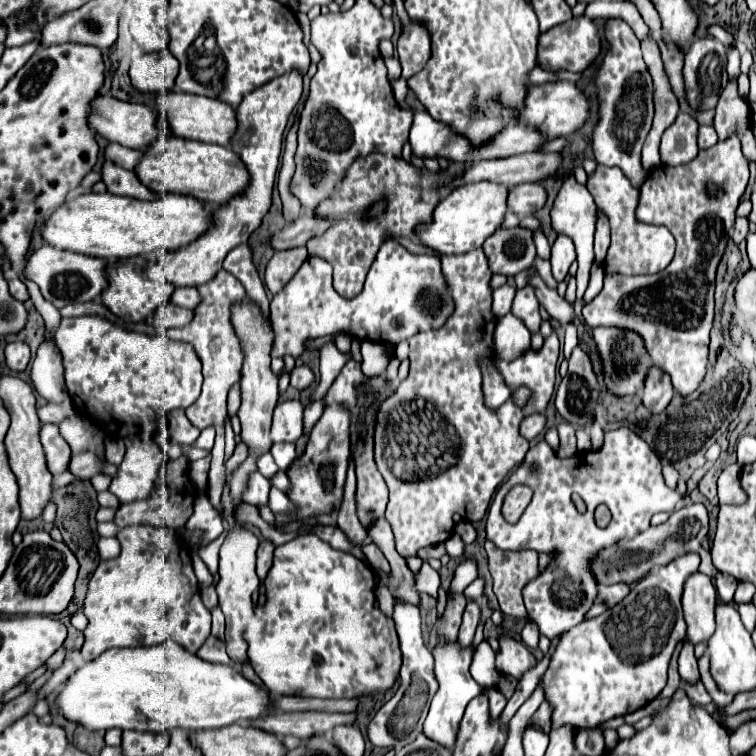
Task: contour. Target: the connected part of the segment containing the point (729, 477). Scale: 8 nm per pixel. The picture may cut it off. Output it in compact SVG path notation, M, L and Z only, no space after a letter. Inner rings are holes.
M737 464L726 466L717 480L719 506L741 505L746 502L746 492L740 486L741 467Z

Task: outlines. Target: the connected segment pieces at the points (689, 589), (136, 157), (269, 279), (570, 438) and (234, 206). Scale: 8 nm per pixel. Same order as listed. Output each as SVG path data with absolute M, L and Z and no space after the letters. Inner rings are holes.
M692 574L684 584L682 608L686 620L686 640L692 644L708 642L714 632L714 610L716 610L716 586L714 578L706 574Z
M110 142L108 148L106 148L106 160L112 160L114 164L118 164L126 170L136 170L136 164L140 162L140 156L142 156L142 152L120 146L116 142Z
M290 248L284 252L276 252L272 256L272 260L266 266L266 274L264 274L264 282L268 286L268 290L280 290L282 284L288 282L288 278L294 276L294 272L300 270L300 266L304 264L304 260L308 258L306 248Z
M562 422L558 426L558 434L560 434L560 450L558 450L558 456L560 458L566 458L566 456L574 456L578 452L576 448L576 434L574 434L574 428L566 422Z
M292 68L292 72L286 72L284 76L278 76L276 80L270 80L268 84L262 84L260 88L252 90L252 94L244 96L244 100L236 110L238 132L234 134L230 148L244 160L250 172L250 186L246 188L244 194L232 198L226 206L214 212L212 228L196 242L176 252L160 252L154 260L150 260L150 264L146 266L148 274L160 272L164 280L174 284L176 288L200 286L212 280L212 276L216 276L216 272L222 270L222 262L232 248L248 242L248 236L260 226L264 214L272 204L272 186L280 162L284 130L292 110L300 102L300 96L302 96L302 74L296 72L296 68Z

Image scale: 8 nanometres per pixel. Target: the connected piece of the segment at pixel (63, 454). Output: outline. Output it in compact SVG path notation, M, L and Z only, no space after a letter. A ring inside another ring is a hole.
M42 424L40 428L40 440L46 452L46 462L52 474L60 474L68 468L70 462L70 446L62 438L58 424Z

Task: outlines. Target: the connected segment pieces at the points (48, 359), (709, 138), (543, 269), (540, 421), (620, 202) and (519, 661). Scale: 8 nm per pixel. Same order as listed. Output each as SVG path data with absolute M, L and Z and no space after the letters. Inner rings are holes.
M48 338L40 344L36 360L32 364L32 382L40 396L48 402L60 402L66 396L62 356L54 344L54 338Z
M700 126L700 132L698 132L698 146L700 148L710 148L718 142L718 134L712 126Z
M537 256L536 260L535 260L535 267L536 267L539 275L545 282L545 284L552 289L556 289L558 283L552 276L550 261L542 260L541 258L539 258Z
M532 414L532 416L528 416L528 418L524 418L522 420L522 424L520 424L520 434L528 440L528 442L532 442L534 438L538 438L546 428L544 428L544 422L546 420L546 416L544 414Z
M598 166L596 172L588 178L586 188L594 196L596 206L608 216L612 242L604 260L604 270L636 276L636 274L656 274L664 270L674 256L674 236L664 226L652 226L636 220L636 204L640 200L640 190L630 184L620 168Z
M502 634L498 638L498 652L496 652L496 670L504 676L512 676L516 680L520 680L530 668L534 668L538 664L536 656L528 650L528 646L524 642L514 640L508 634Z

